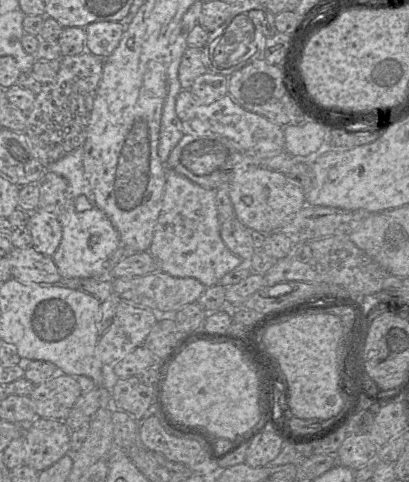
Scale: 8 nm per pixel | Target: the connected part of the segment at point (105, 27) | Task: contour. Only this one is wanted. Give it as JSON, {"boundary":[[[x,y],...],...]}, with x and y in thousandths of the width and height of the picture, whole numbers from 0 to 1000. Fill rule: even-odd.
{"boundary":[[[235,46],[210,54],[210,106],[259,122],[286,100],[306,58],[298,46]]]}

